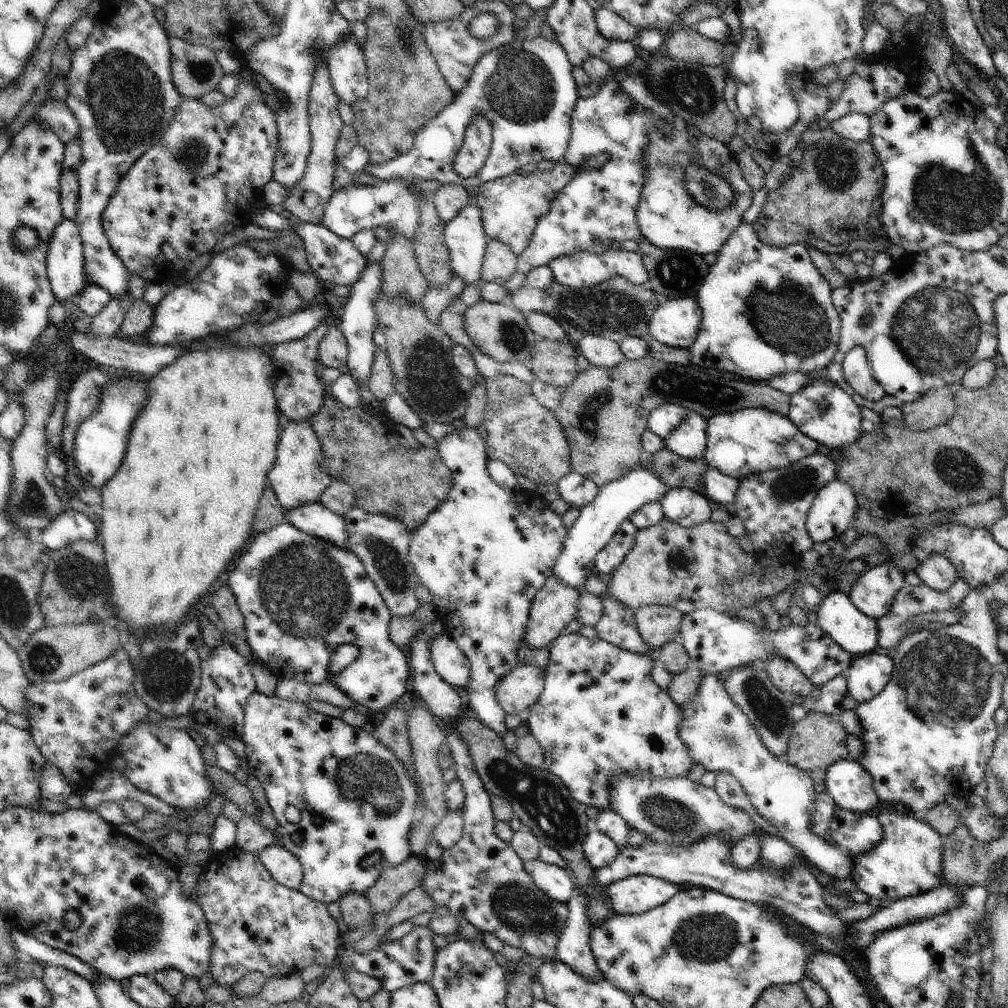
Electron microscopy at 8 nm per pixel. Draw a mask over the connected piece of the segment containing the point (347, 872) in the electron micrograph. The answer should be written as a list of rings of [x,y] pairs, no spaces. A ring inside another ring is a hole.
[[[257,690],[244,708],[242,728],[241,740],[246,746],[248,768],[261,782],[279,826],[274,831],[275,838],[300,860],[304,870],[299,888],[302,894],[324,904],[338,902],[350,892],[366,895],[384,868],[401,865],[412,855],[410,830],[418,816],[418,790],[414,778],[394,752],[382,746],[372,733],[350,726],[340,718],[314,712],[304,703],[266,696]],[[288,804],[300,810],[298,823],[286,819],[284,810]],[[295,834],[300,836],[299,843],[291,838]]]

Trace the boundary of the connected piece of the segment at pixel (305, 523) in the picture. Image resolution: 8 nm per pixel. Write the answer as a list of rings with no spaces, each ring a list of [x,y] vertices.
[[[320,502],[288,510],[285,513],[285,520],[310,535],[334,542],[334,546],[347,548],[348,532],[344,517],[328,510]]]

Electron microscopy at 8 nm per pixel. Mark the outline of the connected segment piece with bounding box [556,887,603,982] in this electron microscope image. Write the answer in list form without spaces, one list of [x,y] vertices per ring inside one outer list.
[[[575,887],[566,906],[569,908],[568,922],[556,944],[556,956],[580,978],[586,978],[588,982],[598,982],[603,975],[590,948],[592,926],[589,916],[586,916],[588,898],[580,888]]]

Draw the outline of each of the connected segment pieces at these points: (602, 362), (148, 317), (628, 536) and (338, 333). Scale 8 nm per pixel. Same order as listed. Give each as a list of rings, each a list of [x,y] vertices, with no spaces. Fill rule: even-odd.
[[[588,335],[575,345],[579,354],[582,354],[590,362],[591,366],[610,369],[625,359],[619,343],[606,337]]]
[[[135,299],[114,337],[120,340],[141,339],[146,330],[152,326],[152,322],[154,322],[154,307],[144,302],[143,299]]]
[[[624,519],[612,540],[596,554],[593,568],[599,574],[612,574],[634,546],[637,531],[631,519]]]
[[[333,325],[326,332],[318,347],[320,368],[342,368],[346,365],[349,355],[347,340],[338,325]]]

